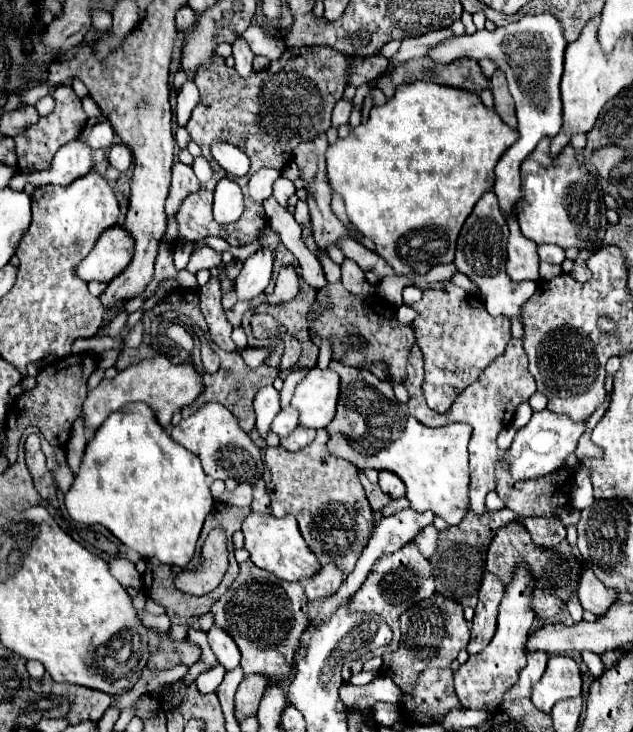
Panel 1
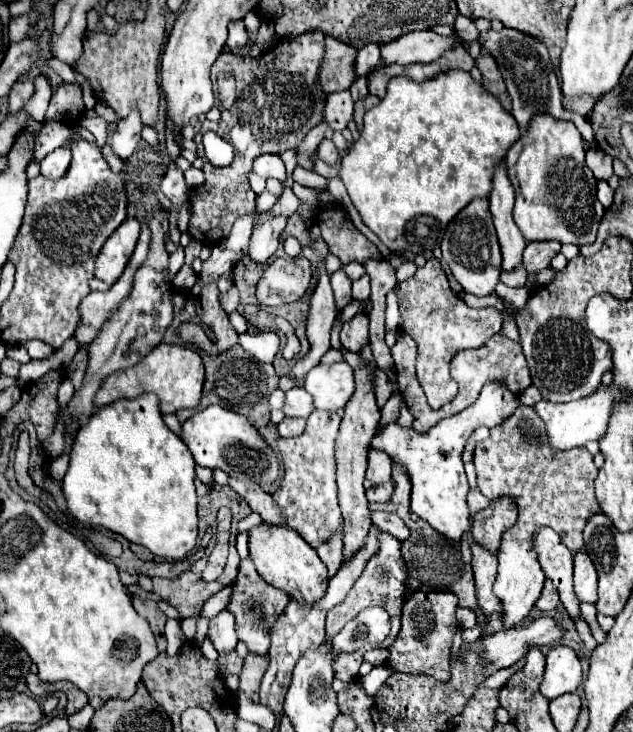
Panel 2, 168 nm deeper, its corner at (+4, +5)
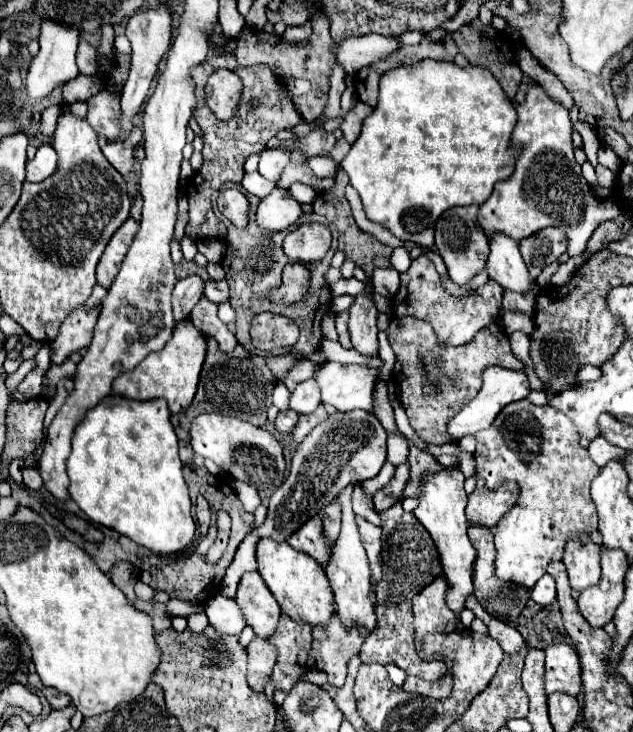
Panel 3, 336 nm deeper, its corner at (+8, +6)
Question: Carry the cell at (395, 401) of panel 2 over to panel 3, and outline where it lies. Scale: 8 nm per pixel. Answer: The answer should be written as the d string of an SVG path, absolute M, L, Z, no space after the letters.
M346 411L346 413L334 413L326 417L312 433L296 447L292 457L292 469L286 481L280 485L280 489L274 491L268 505L268 515L264 523L240 543L232 565L226 571L222 593L228 597L236 595L236 587L240 577L246 571L254 569L256 563L256 545L262 537L274 539L278 543L286 541L308 517L318 515L320 507L330 505L342 489L346 489L352 483L360 483L366 479L372 479L378 475L386 461L386 431L380 425L380 421L372 413L364 411Z

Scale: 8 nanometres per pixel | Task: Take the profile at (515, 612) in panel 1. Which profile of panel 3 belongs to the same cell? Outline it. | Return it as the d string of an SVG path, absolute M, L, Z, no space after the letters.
M528 399L514 401L506 405L494 423L476 433L476 475L486 477L488 489L498 487L504 481L516 481L520 487L520 497L516 505L498 521L494 531L494 543L496 543L496 575L502 581L514 581L528 589L534 587L534 583L546 573L546 565L550 561L562 559L564 545L568 535L572 533L592 533L598 527L598 515L594 501L590 497L590 483L600 473L600 467L590 459L588 449L580 447L578 443L580 435L576 433L576 425L572 425L572 419L568 419L564 413L552 409L552 407L538 407L532 405Z

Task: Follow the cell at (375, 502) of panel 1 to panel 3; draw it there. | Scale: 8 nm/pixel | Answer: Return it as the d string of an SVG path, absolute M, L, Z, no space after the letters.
M406 463L398 465L390 483L386 487L382 487L380 491L376 491L376 495L374 495L374 507L378 513L390 509L396 501L404 499L404 487L406 487L408 479L410 479L410 467Z

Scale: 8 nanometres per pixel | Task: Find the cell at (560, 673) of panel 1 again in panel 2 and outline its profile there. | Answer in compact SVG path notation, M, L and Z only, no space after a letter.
M556 644L546 654L546 672L540 684L540 694L548 700L574 692L582 680L580 660L570 646Z

